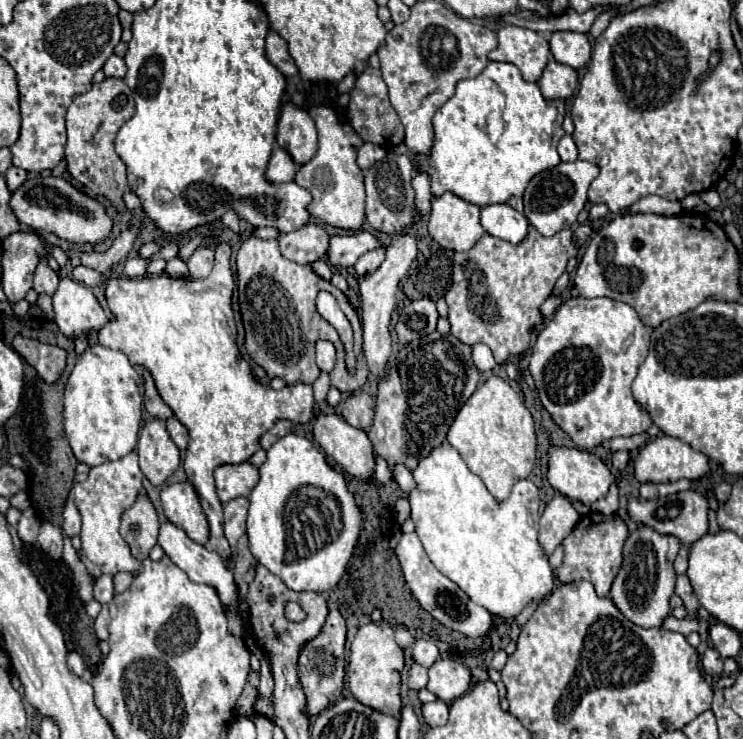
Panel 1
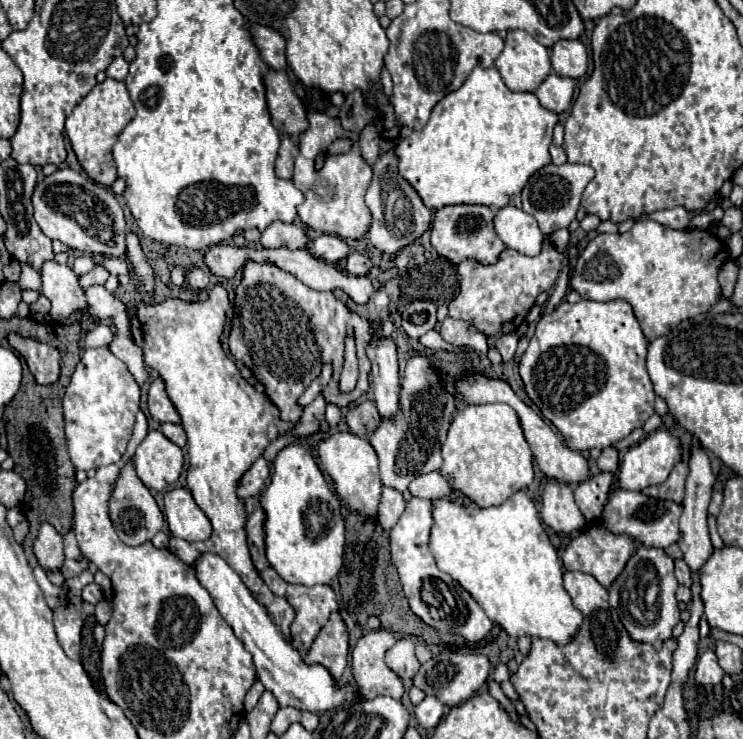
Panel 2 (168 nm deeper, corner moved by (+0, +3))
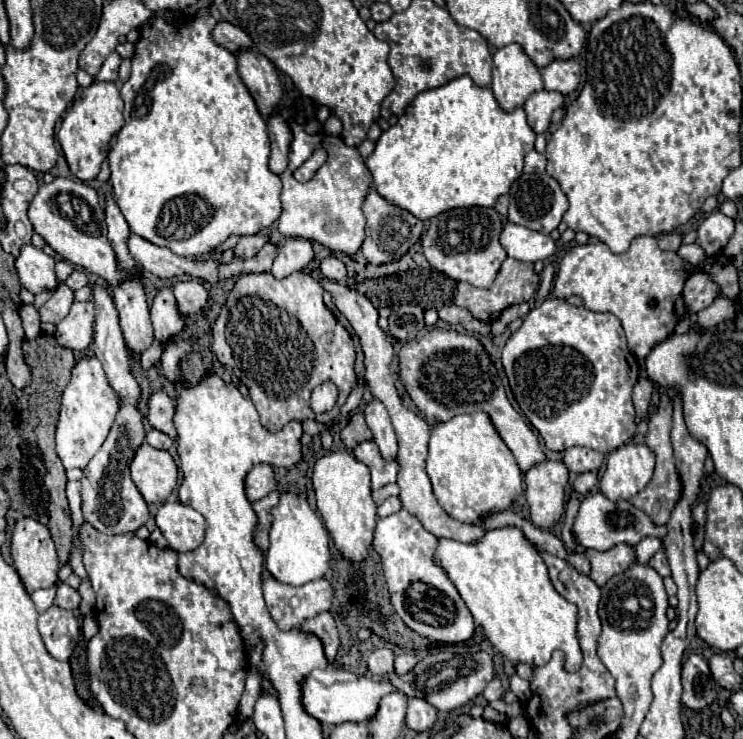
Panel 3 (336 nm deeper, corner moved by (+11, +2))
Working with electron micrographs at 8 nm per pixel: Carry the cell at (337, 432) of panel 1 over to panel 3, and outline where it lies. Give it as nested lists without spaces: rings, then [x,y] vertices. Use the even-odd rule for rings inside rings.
[[[329,451],[317,459],[313,469],[313,489],[317,495],[317,509],[325,521],[325,527],[333,535],[335,549],[351,561],[367,557],[367,547],[373,541],[375,529],[375,501],[371,497],[369,467],[353,457],[351,451]]]

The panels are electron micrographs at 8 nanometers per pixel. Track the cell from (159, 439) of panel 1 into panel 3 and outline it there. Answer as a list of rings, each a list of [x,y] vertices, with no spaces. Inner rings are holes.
[[[143,441],[131,461],[131,479],[147,503],[161,503],[177,485],[177,465],[167,451]]]

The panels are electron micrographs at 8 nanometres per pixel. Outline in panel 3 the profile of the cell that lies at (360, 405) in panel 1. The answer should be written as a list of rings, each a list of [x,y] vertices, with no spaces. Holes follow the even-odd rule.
[[[359,411],[359,413],[353,413],[349,417],[349,423],[341,429],[341,441],[351,451],[357,443],[361,443],[365,439],[371,439],[371,429],[367,427],[363,413]]]

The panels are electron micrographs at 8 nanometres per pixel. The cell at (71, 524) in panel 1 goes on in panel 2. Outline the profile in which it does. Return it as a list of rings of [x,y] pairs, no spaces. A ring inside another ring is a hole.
[[[68,532],[64,536],[64,554],[66,558],[74,558],[74,560],[84,560],[84,554],[78,548],[78,542],[74,538],[74,532]]]

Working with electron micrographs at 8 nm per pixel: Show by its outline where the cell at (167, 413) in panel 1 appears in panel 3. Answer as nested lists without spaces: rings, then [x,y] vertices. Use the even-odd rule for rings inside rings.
[[[155,391],[155,393],[149,395],[147,421],[149,421],[151,427],[167,433],[171,439],[177,437],[175,425],[173,425],[173,413],[175,413],[175,403],[167,393]]]

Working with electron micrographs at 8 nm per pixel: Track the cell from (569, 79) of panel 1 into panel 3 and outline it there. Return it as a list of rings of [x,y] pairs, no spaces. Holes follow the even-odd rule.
[[[541,89],[541,91],[531,93],[531,97],[529,97],[529,99],[525,101],[525,105],[523,105],[531,129],[533,129],[535,133],[547,131],[553,111],[559,109],[559,107],[563,107],[563,103],[565,103],[565,95],[559,93],[559,91]]]

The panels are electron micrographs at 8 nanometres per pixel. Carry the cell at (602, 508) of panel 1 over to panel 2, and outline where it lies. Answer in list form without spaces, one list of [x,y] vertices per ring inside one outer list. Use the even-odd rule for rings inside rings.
[[[600,472],[592,478],[586,478],[584,482],[580,482],[576,486],[576,490],[574,490],[576,504],[588,522],[594,522],[602,516],[612,480],[614,480],[612,474]]]

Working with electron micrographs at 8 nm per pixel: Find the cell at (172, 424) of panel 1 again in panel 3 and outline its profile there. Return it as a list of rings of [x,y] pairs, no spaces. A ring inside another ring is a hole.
[[[151,429],[151,431],[145,435],[145,441],[147,441],[149,445],[153,445],[155,449],[169,449],[169,447],[173,445],[173,439],[171,439],[169,435],[157,431],[157,429]]]

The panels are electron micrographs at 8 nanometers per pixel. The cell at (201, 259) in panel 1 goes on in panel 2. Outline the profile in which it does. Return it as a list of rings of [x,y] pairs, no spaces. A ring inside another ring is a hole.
[[[192,268],[186,276],[186,282],[190,284],[190,288],[194,290],[204,290],[208,288],[208,282],[210,282],[210,274],[208,270],[202,270],[202,268]]]

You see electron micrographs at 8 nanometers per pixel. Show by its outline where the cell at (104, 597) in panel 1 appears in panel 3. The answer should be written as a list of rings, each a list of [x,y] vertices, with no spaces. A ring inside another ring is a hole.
[[[59,583],[59,589],[57,589],[57,595],[55,595],[55,603],[63,609],[77,609],[79,603],[81,603],[81,595],[77,589],[69,587],[67,583]]]

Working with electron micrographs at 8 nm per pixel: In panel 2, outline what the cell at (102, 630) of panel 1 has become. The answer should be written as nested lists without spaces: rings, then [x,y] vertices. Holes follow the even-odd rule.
[[[102,600],[100,604],[96,604],[96,610],[94,610],[95,619],[100,624],[106,624],[110,620],[110,614],[112,614],[112,606],[108,600]]]

